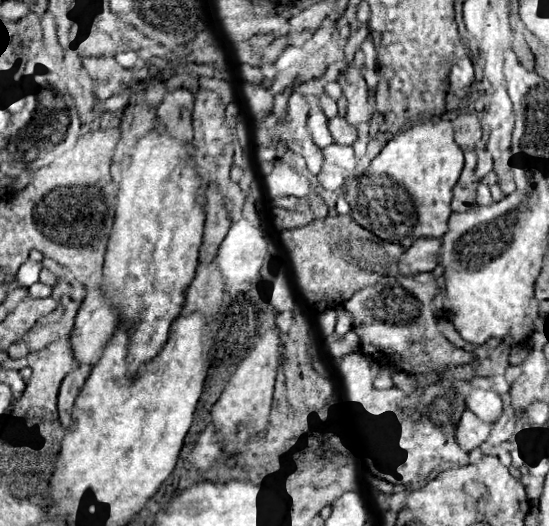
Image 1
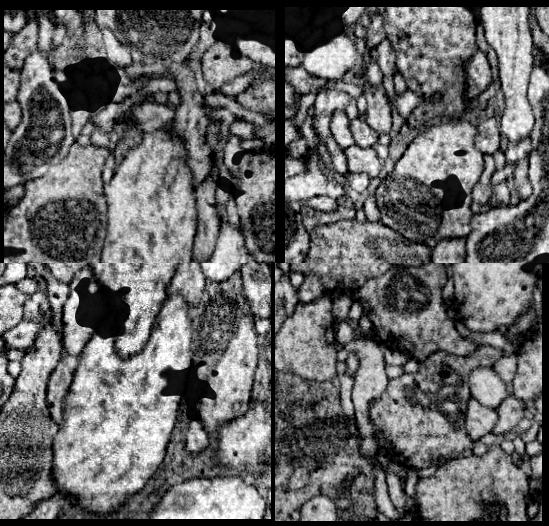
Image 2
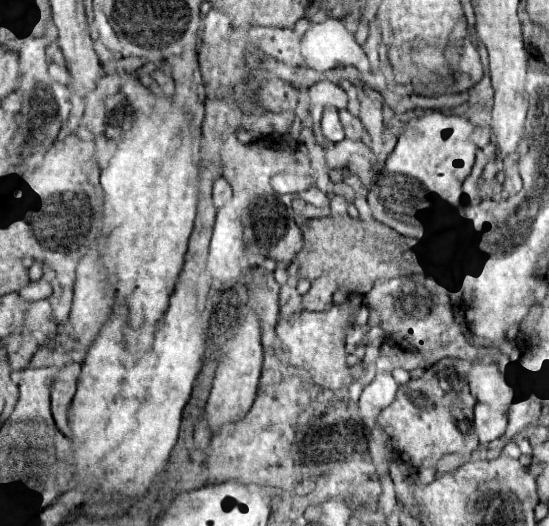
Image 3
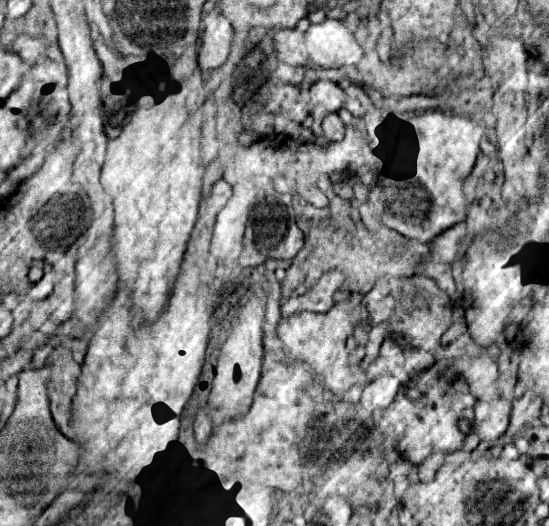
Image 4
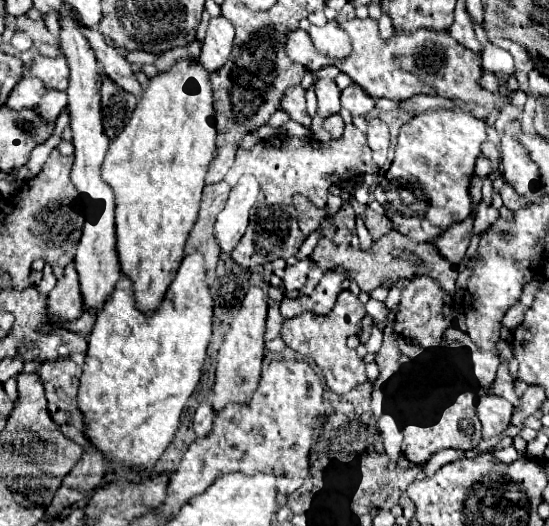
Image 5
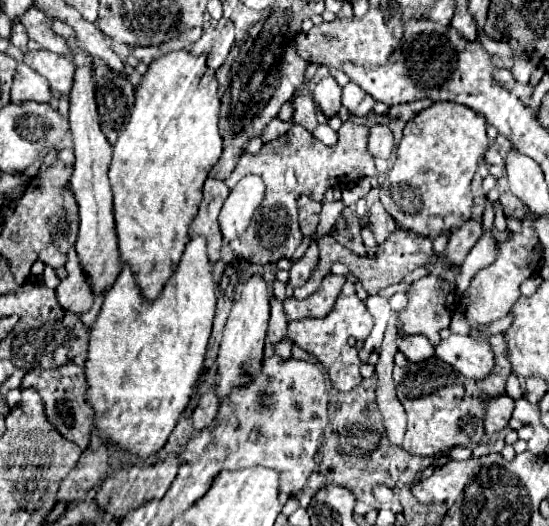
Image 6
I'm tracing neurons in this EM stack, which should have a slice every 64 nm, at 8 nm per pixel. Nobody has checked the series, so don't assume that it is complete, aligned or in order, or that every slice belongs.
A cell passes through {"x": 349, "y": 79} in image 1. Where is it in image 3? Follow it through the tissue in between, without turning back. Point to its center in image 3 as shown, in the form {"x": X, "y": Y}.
{"x": 371, "y": 113}

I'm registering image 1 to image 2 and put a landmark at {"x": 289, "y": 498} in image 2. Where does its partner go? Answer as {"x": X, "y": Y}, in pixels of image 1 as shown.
{"x": 318, "y": 495}

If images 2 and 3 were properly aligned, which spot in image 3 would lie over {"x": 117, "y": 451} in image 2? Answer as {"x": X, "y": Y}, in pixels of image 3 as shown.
{"x": 121, "y": 459}

